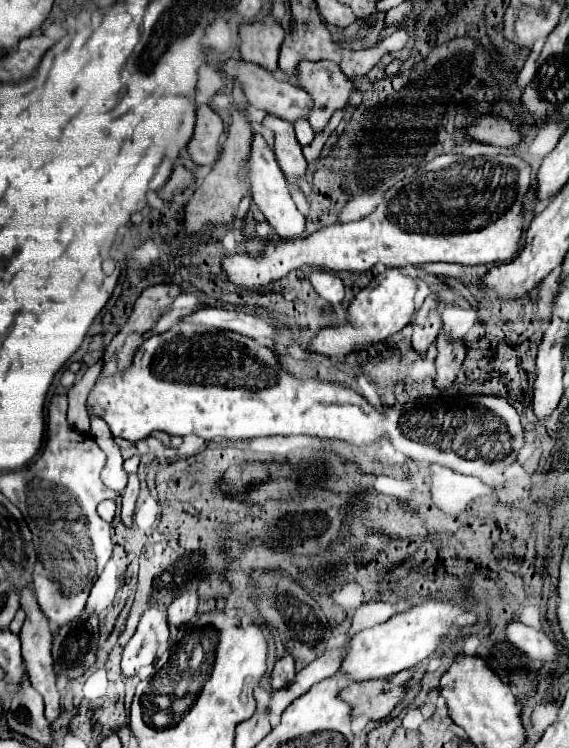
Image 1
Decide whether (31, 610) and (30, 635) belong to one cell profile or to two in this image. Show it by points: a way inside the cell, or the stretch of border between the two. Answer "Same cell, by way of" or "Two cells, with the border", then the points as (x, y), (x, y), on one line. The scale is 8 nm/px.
Same cell, by way of (34, 627)

